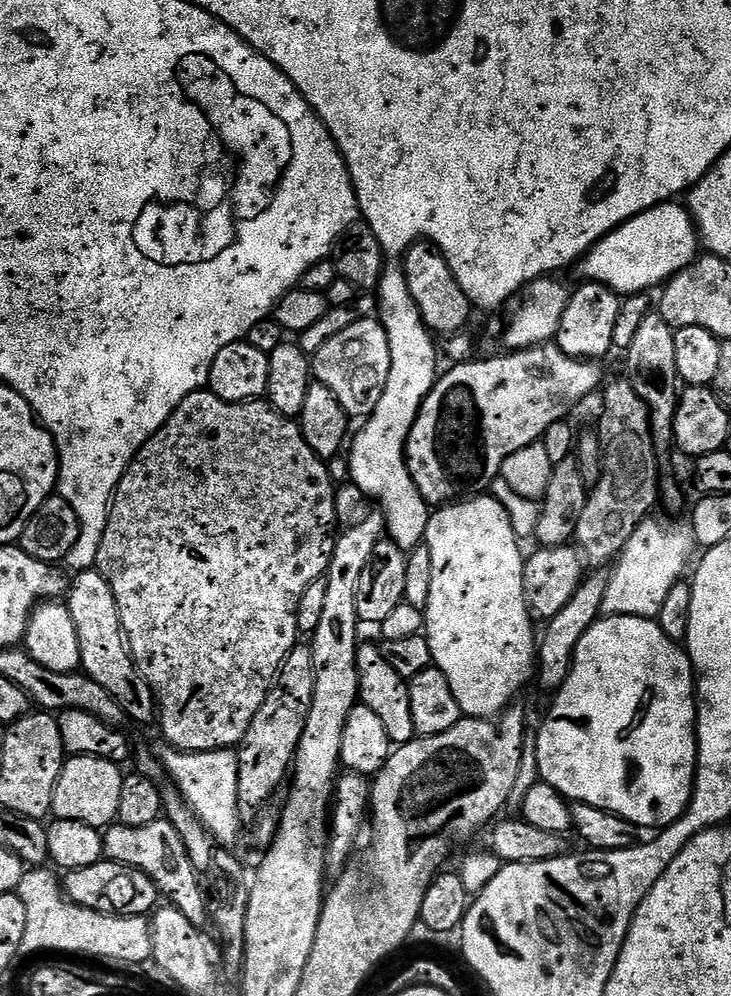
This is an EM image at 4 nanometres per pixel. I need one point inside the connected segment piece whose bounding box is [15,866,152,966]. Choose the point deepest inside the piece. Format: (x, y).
(53, 923)

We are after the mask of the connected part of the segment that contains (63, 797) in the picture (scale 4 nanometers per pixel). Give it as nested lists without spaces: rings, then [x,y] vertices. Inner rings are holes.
[[[68,756],[62,766],[62,774],[54,786],[51,815],[58,820],[86,822],[86,826],[107,829],[118,814],[124,777],[121,765],[109,760],[97,756]]]

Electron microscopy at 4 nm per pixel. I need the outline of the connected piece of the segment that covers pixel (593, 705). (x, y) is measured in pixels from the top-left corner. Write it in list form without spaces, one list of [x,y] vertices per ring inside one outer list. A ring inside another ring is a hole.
[[[604,616],[597,620],[596,623],[590,626],[590,630],[586,630],[586,634],[582,634],[582,638],[576,647],[576,652],[572,655],[572,668],[568,671],[568,677],[564,679],[555,696],[556,701],[553,702],[552,709],[549,710],[548,717],[544,720],[544,725],[541,726],[540,732],[537,731],[535,733],[538,770],[540,771],[540,780],[543,783],[554,786],[554,790],[558,790],[560,795],[569,802],[589,804],[607,812],[615,812],[617,816],[626,818],[631,824],[636,825],[641,830],[647,830],[647,828],[653,828],[652,830],[668,828],[673,822],[683,818],[684,812],[688,808],[688,803],[692,801],[692,788],[696,785],[696,674],[692,671],[692,659],[689,658],[687,651],[677,641],[671,640],[664,633],[660,623],[647,616]]]

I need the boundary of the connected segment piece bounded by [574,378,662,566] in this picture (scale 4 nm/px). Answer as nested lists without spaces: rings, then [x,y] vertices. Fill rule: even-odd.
[[[624,378],[606,388],[603,389],[604,413],[600,416],[598,427],[600,477],[589,491],[574,537],[575,547],[581,557],[589,565],[594,564],[592,566],[611,565],[626,542],[630,542],[634,530],[643,520],[649,519],[651,512],[648,511],[658,504],[662,475],[656,463],[656,448],[652,445],[648,408],[642,398]]]

